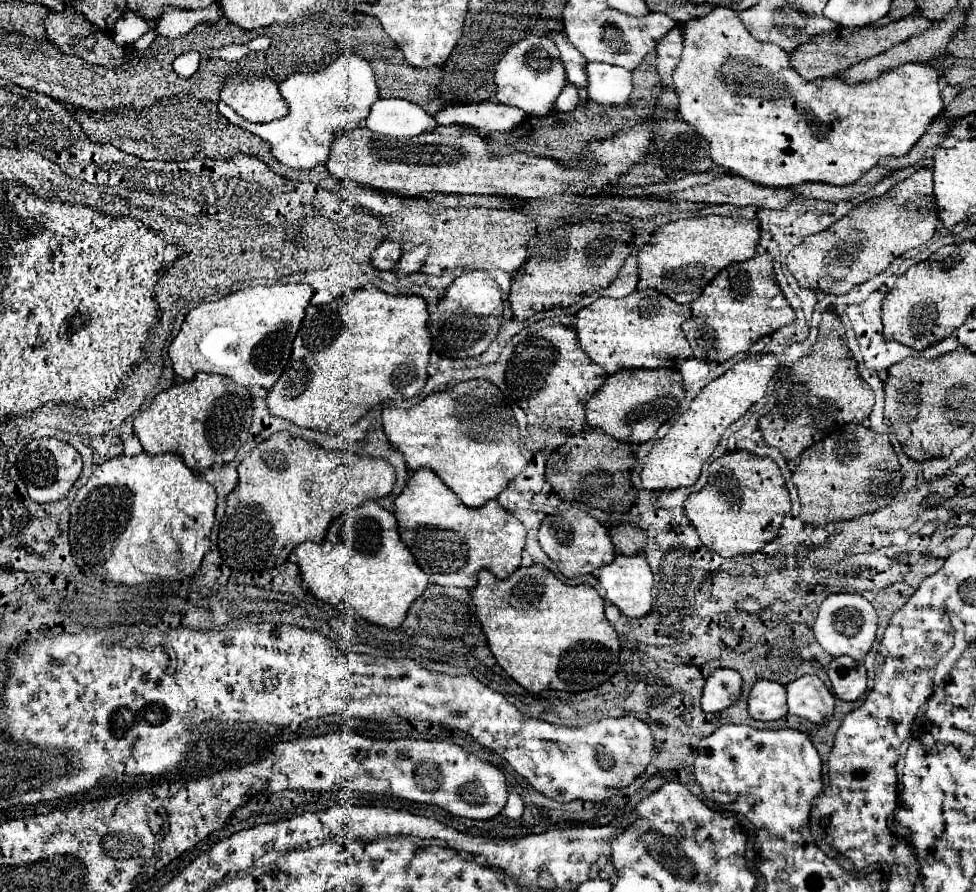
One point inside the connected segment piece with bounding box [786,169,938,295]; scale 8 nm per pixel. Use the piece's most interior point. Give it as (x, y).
(863, 243)

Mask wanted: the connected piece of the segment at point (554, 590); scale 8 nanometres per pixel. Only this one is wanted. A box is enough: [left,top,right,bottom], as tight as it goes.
[472,565,620,693]

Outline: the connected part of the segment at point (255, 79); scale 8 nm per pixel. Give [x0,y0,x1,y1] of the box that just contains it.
[220,73,288,123]

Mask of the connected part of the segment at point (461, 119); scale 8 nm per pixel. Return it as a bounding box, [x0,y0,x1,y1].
[434,103,524,131]

